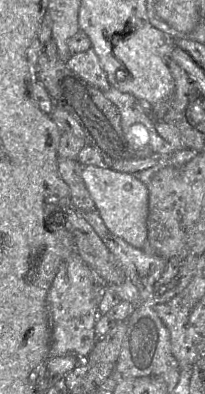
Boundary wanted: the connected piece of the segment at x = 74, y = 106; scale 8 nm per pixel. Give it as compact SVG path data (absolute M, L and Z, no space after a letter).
M53 39L42 46L33 72L34 80L42 84L54 105L67 111L81 126L86 144L100 154L104 167L111 169L117 162L129 158L118 109L105 98L103 92L71 71L59 59Z

